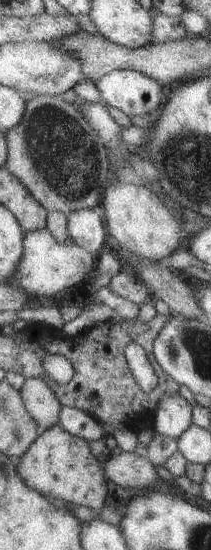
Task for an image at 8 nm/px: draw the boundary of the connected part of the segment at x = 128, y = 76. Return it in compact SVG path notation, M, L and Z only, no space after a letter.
M114 70L95 82L102 94L103 102L122 110L127 116L145 117L162 106L162 85L140 72L132 70Z

